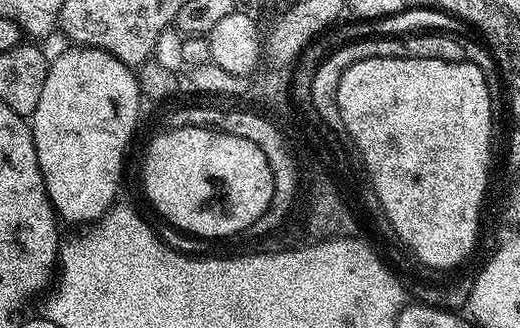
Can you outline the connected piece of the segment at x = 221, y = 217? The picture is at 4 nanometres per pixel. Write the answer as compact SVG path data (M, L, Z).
M173 126L168 129L170 132L161 132L149 144L149 149L145 152L145 169L141 176L145 179L145 196L157 207L157 212L161 216L166 216L177 228L182 228L185 232L194 232L197 236L233 236L236 232L252 229L253 223L257 221L269 209L269 204L273 201L275 185L273 183L273 171L259 146L255 142L247 142L247 138L232 136L230 132L216 132L213 128L190 128L188 126Z

